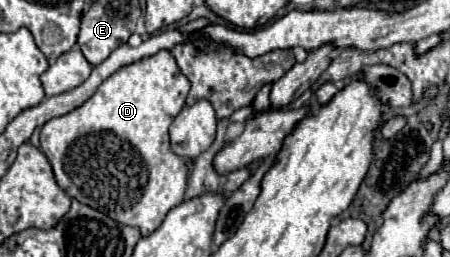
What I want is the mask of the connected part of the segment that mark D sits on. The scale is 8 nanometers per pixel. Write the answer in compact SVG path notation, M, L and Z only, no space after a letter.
M167 50L117 70L83 106L49 120L41 128L41 150L53 166L59 188L81 204L101 210L115 222L137 226L143 236L157 230L167 212L183 202L187 188L185 158L177 156L169 142L169 126L185 106L187 94L189 80L181 74L177 62L173 62L171 52Z

